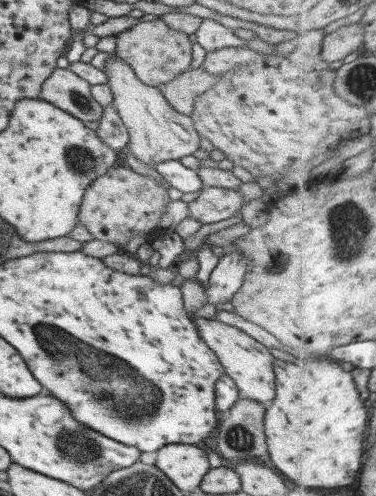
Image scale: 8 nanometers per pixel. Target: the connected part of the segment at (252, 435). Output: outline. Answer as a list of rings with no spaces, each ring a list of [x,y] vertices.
[[[246,398],[238,399],[229,410],[221,412],[219,425],[217,425],[217,437],[215,438],[215,451],[224,464],[235,463],[247,459],[259,459],[269,468],[267,445],[265,445],[263,421],[264,405],[255,403]]]

